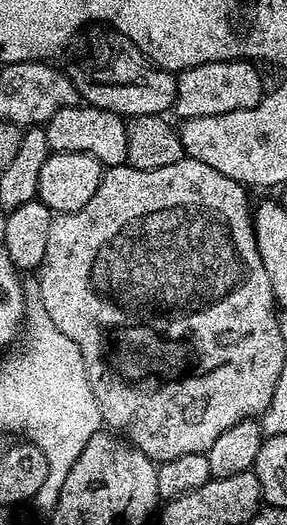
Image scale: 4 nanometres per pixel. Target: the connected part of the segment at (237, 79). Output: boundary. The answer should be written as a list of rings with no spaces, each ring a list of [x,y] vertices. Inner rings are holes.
[[[233,60],[231,62],[207,62],[206,64],[198,64],[191,66],[189,70],[181,70],[176,74],[176,104],[174,107],[174,114],[177,114],[177,119],[183,120],[185,118],[193,118],[194,116],[222,116],[226,112],[238,112],[246,108],[254,108],[264,98],[266,87],[264,82],[260,79],[260,74],[255,70],[257,67],[248,60]]]

